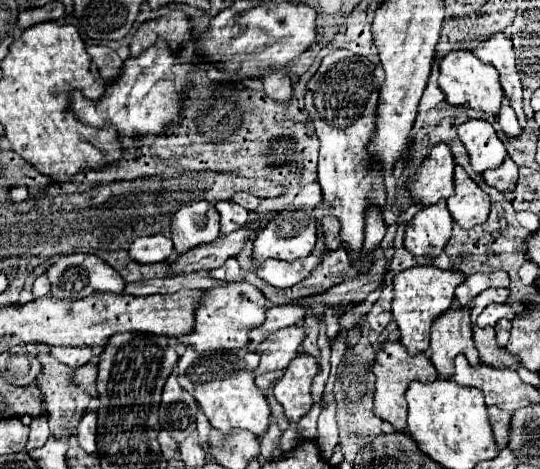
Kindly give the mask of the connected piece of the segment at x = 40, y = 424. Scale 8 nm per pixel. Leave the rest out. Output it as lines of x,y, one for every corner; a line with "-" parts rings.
47,414
31,420
31,426
29,426
31,428
31,434
29,434
29,442
25,446
25,452
31,452
35,448
41,448
47,442
47,438
51,436
47,422
49,422
49,416

